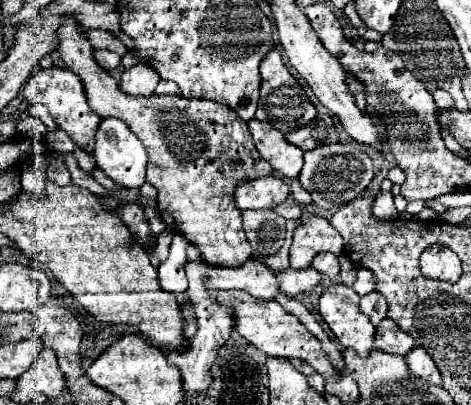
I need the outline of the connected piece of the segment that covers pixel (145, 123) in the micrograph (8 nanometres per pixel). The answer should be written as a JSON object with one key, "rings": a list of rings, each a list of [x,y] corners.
{"rings":[[[63,17],[61,25],[57,27],[57,37],[59,37],[57,51],[61,53],[65,67],[81,77],[89,107],[99,117],[117,117],[123,123],[127,123],[133,129],[133,133],[141,139],[141,143],[145,145],[147,155],[149,155],[147,183],[151,183],[157,189],[157,209],[167,229],[185,235],[189,243],[197,245],[201,251],[201,259],[205,263],[215,265],[215,267],[241,267],[251,257],[253,251],[241,227],[241,211],[233,203],[235,185],[241,179],[255,179],[255,177],[273,173],[271,165],[265,163],[261,155],[257,155],[247,123],[239,115],[235,115],[233,109],[221,103],[205,101],[205,99],[183,99],[183,97],[155,95],[155,93],[149,97],[129,97],[119,89],[111,73],[101,69],[95,63],[93,47],[77,19]]]}

